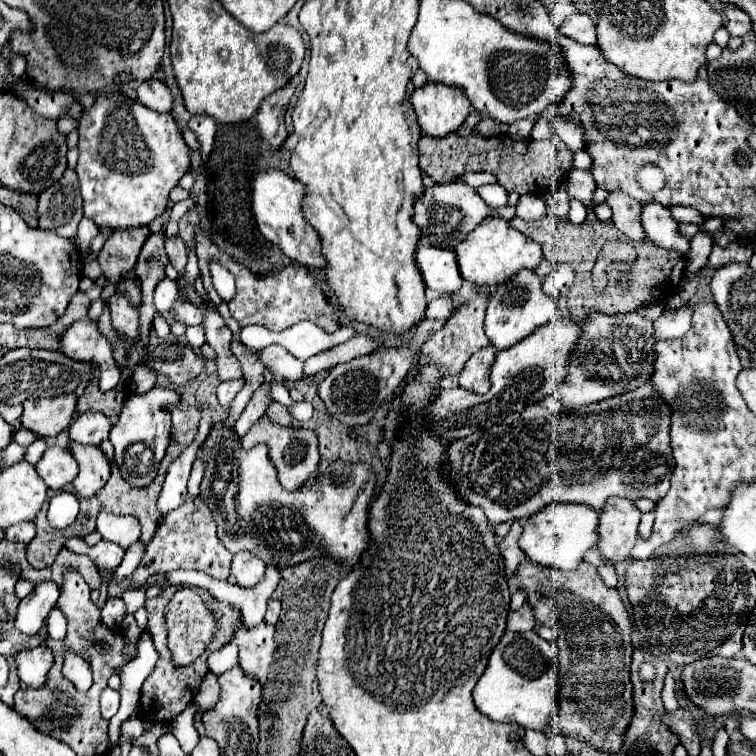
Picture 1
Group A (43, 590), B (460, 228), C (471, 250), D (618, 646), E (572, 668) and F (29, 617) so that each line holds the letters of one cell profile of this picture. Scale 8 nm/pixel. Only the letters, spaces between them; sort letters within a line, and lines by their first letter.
A F
B
C
D E

